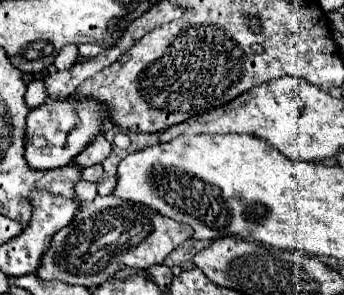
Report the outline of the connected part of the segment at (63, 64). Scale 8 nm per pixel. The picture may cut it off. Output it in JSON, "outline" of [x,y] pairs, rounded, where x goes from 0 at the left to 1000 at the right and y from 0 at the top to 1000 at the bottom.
{"outline":[[[189,156],[189,163],[172,176],[172,190],[160,197],[166,237],[201,237],[201,231],[224,210],[224,190],[230,190],[224,156]]]}

